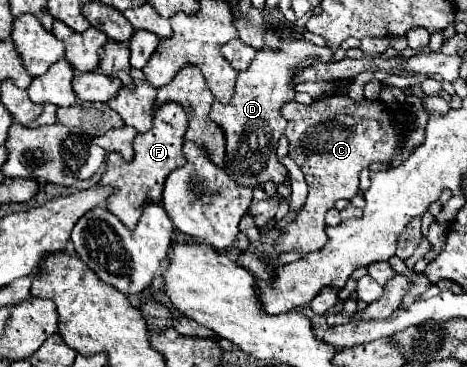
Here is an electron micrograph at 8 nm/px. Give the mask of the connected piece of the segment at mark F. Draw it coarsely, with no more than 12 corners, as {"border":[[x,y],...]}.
{"border":[[164,103],[134,139],[134,159],[108,153],[106,209],[134,229],[186,163],[188,119]]}

